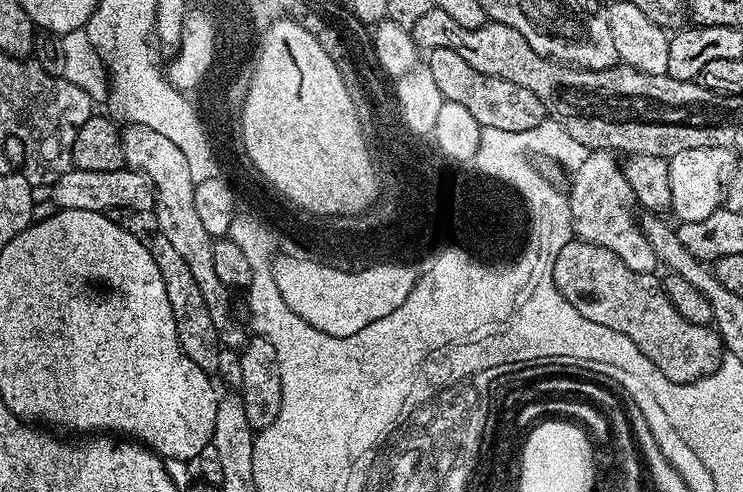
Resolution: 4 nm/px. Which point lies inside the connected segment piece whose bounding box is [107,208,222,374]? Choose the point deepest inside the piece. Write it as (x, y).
(196, 334)

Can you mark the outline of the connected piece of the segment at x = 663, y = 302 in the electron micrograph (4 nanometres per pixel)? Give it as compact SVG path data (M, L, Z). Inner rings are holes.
M579 238L568 240L558 253L558 262L554 262L554 282L574 309L582 314L582 318L604 323L612 330L618 330L618 334L626 334L626 338L630 338L630 342L634 342L638 350L642 350L642 354L646 354L646 358L650 358L650 362L654 362L654 366L666 374L666 378L679 384L692 384L719 368L722 359L720 333L706 324L686 322L686 318L674 310L674 302L670 302L663 283L656 278L651 272L630 270L630 266L626 266L618 254Z

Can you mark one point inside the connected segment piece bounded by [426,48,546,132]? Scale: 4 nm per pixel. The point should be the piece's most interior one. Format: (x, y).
(494, 103)

